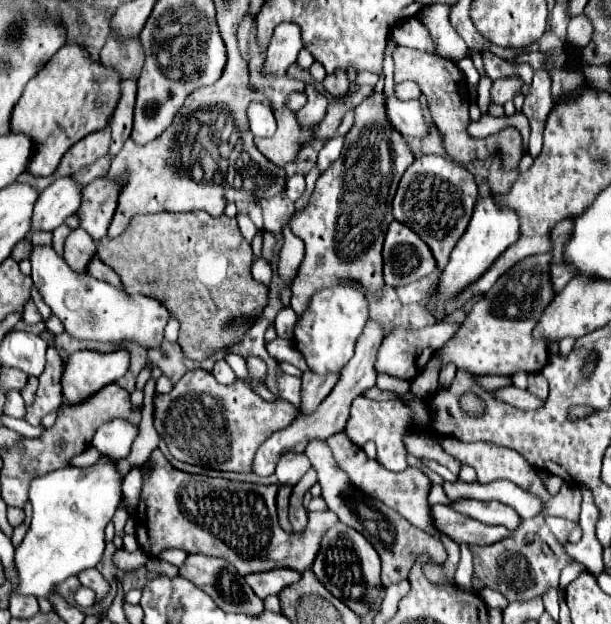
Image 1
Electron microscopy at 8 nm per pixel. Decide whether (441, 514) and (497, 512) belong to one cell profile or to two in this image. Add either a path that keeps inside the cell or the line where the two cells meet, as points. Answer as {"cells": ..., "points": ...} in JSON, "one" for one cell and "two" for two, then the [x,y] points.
{"cells":"two","points":[[449,504],[449,506],[452,509],[454,509],[454,511],[464,514]]}

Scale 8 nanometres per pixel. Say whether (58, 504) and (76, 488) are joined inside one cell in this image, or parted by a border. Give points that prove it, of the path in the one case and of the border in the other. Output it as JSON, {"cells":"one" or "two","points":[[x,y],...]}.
{"cells":"one","points":[[63,492]]}

